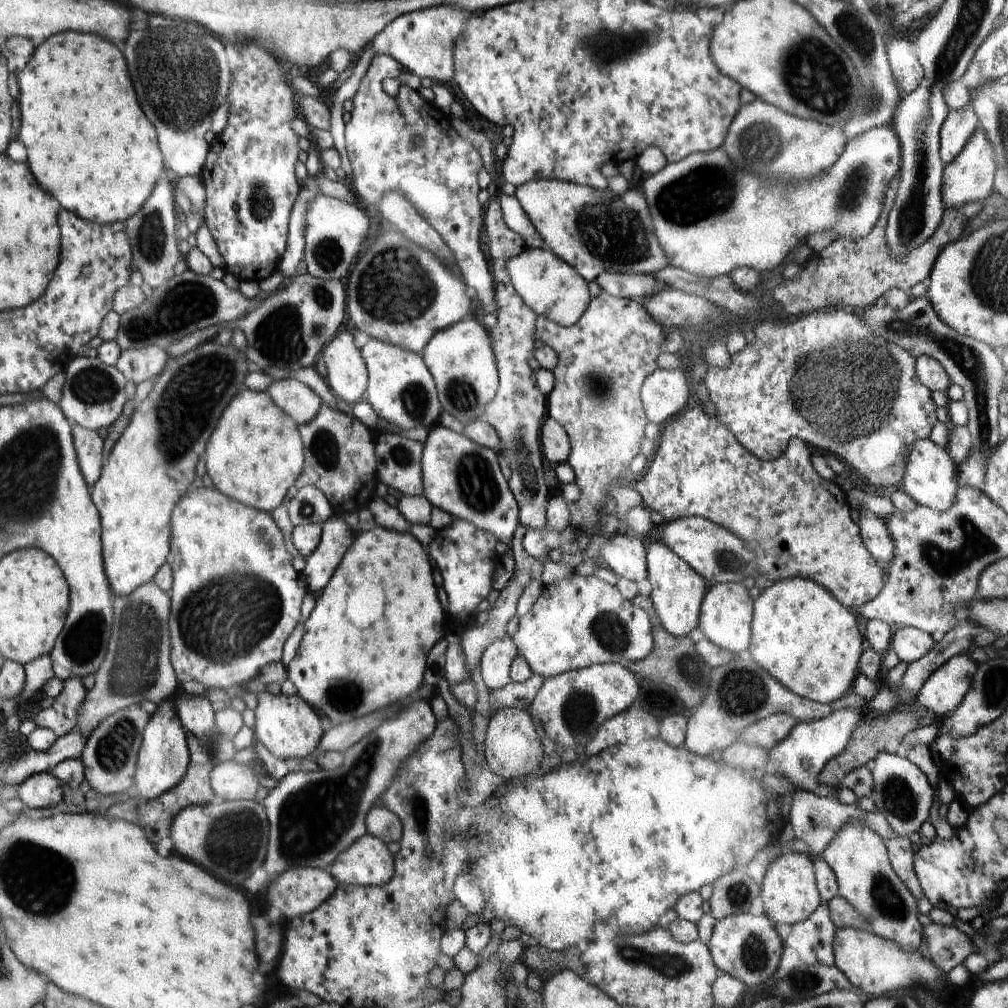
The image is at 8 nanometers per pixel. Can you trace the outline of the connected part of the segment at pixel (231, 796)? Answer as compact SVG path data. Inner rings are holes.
M234 760L220 762L210 773L211 788L215 800L241 801L254 799L259 781L252 768Z

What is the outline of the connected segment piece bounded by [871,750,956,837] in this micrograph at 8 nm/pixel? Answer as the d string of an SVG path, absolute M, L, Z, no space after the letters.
M886 750L878 753L871 769L874 774L871 797L877 811L884 815L898 837L909 837L914 832L920 831L922 824L929 820L929 812L934 800L939 800L941 805L943 803L949 804L952 799L956 798L955 790L948 784L944 775L933 787L928 777L922 774L922 769L902 756L902 750L898 750L898 754L889 753Z

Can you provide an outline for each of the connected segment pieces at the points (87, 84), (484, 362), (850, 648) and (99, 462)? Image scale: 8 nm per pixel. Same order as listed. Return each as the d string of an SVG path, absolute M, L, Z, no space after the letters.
M66 31L48 40L36 46L38 54L34 54L34 62L18 76L22 114L18 138L28 150L28 166L38 174L38 182L42 182L42 186L62 202L62 208L72 214L102 224L128 221L148 200L164 168L163 154L156 142L156 128L144 116L122 52L112 42L100 35L78 31Z
M472 316L462 319L438 332L425 346L423 357L433 376L443 410L463 425L483 417L486 405L496 396L500 386L492 335L486 326L478 324Z
M792 577L776 581L762 593L757 593L751 632L748 652L752 660L766 669L774 680L790 692L814 702L828 704L850 692L852 682L858 674L862 644L864 644L862 634L858 630L856 616L850 610L846 610L846 606L822 585L810 579Z
M80 425L73 426L73 438L85 481L94 486L100 480L101 469L104 468L105 444L102 444L98 432Z

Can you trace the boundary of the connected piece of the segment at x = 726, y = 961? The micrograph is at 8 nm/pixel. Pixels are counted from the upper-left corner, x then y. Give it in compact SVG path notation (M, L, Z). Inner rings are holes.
M749 912L716 921L707 946L718 970L741 980L746 986L766 982L776 972L782 956L782 940L776 934L774 925L765 914L755 916Z

